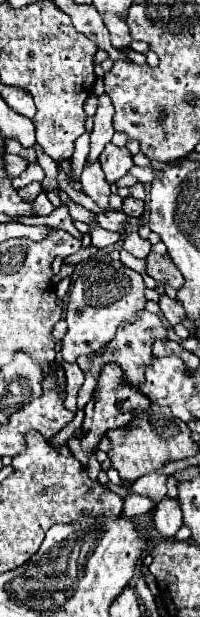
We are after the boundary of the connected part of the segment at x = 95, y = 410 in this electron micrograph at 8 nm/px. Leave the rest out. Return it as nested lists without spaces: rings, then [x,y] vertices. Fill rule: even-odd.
[[[107,363],[103,369],[101,369],[101,375],[99,375],[99,381],[97,381],[97,387],[93,391],[93,397],[91,401],[85,405],[85,421],[83,421],[83,429],[85,429],[85,437],[79,441],[79,439],[69,439],[67,445],[69,449],[73,451],[73,457],[77,459],[83,459],[83,463],[87,463],[89,455],[97,449],[97,443],[99,439],[109,431],[109,429],[117,429],[117,427],[125,427],[127,421],[131,421],[139,411],[145,411],[149,407],[149,399],[127,387],[125,383],[125,371],[117,365],[117,363]]]

